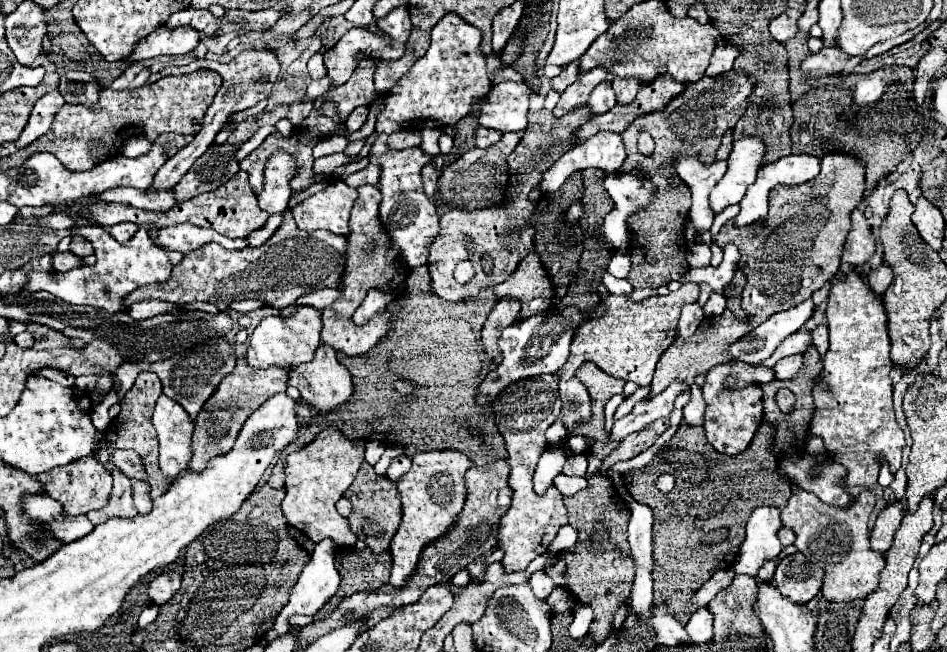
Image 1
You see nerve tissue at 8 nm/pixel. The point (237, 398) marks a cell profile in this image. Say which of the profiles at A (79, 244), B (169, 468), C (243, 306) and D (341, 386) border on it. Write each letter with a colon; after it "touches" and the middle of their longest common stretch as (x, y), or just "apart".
A: apart
B: touches (190, 444)
C: apart
D: touches (287, 377)

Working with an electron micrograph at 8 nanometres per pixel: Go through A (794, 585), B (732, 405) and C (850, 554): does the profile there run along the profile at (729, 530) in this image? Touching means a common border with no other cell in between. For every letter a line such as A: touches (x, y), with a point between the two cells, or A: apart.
A: apart
B: touches (720, 451)
C: touches (788, 499)

